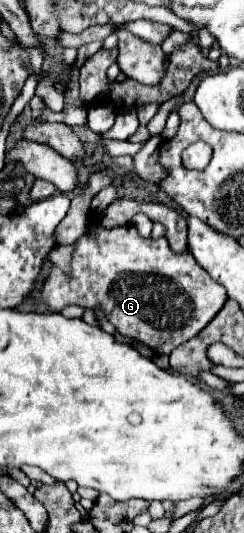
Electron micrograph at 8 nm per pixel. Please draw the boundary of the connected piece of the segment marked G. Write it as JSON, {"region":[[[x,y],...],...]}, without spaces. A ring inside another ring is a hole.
{"region":[[[96,222],[76,242],[72,276],[52,266],[42,286],[42,300],[54,312],[70,304],[100,306],[122,336],[150,346],[156,354],[170,354],[222,310],[228,294],[202,270],[190,250],[176,254],[166,238],[142,238],[132,224],[106,230]]]}

